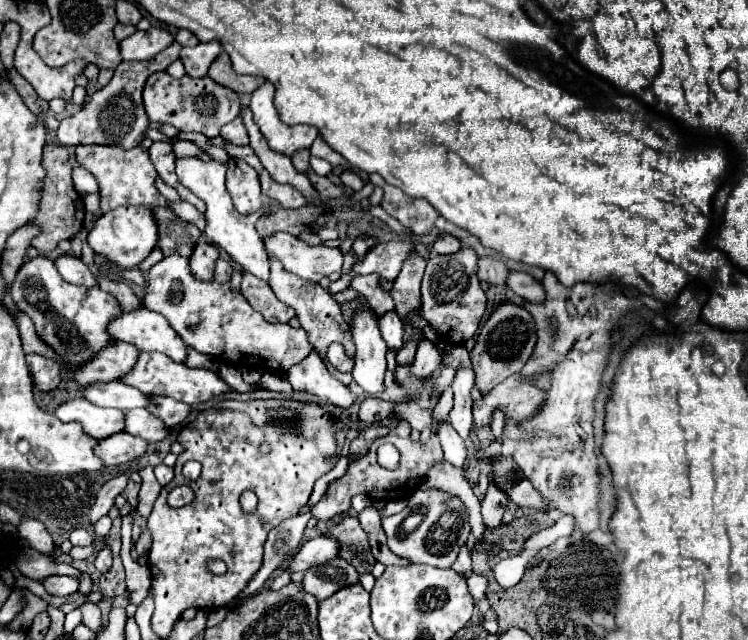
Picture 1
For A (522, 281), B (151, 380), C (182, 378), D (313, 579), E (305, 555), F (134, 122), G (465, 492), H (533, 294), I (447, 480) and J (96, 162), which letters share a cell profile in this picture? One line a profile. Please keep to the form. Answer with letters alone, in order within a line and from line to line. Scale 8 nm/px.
A H
B C
D
E
F
G I
J

